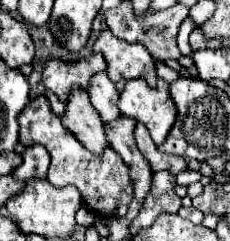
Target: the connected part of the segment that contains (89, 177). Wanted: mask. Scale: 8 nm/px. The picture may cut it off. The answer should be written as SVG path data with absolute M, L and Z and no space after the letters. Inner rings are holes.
M44 95L34 97L18 115L20 123L20 143L22 145L34 145L40 143L48 149L52 163L48 169L48 181L54 187L74 185L82 193L82 199L90 211L102 217L122 217L126 215L128 203L134 197L134 181L130 179L130 167L114 155L110 147L104 149L102 155L96 155L88 151L66 127L62 127L60 117L54 115L50 109L50 103Z

